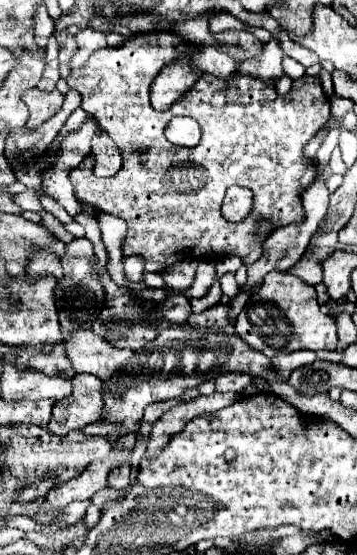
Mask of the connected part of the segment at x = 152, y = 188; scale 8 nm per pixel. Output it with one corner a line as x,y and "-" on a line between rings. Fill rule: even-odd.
149,31
149,35
131,35
121,47
105,47
105,49
99,49
99,51
97,51
97,63
101,63
101,71
105,71
105,73
109,75
109,79
121,79
123,85
137,85
137,91
125,91
125,95
133,95
133,99
121,101
121,111
125,111
125,117
121,117
121,127
125,127
131,137
139,137
139,139
133,139
133,143
129,143
129,147
133,147
133,149
129,149
129,151
131,151
131,155
137,157
137,161
135,161
135,163
123,163
123,167
119,169
119,173
113,175
113,177
109,177
109,179
95,177
95,175
93,175
93,169
89,167
89,161
71,171
71,183
73,183
73,187
75,187
75,197
77,197
77,201
87,203
87,205
99,209
101,213
111,213
111,215
115,215
115,217
125,219
125,223
127,223
127,235
125,235
125,241
123,241
123,255
127,255
127,257
129,257
129,255
139,255
139,257
143,257
143,261
145,261
145,271
155,271
155,273
157,273
157,271
161,273
161,271
165,271
167,267
171,267
173,263
177,263
177,261
181,261
181,259
189,259
189,257
191,257
191,259
217,259
217,257
237,255
237,257
241,257
243,265
249,267
249,265
253,265
253,263
261,257
261,245
257,243
257,235
255,235
255,229
257,229
257,223
260,219
267,219
271,221
273,225
277,225
277,227
289,225
289,223
301,223
301,219
303,219
303,211
301,211
301,193
303,193
303,191
313,183
313,179
315,179
315,161
309,159
309,157
303,153
305,137
307,137
307,141
309,141
313,135
317,135
317,133
323,129
323,125
329,121
329,115
331,115
331,111
329,111
329,99
325,97
325,93
323,93
323,89
321,89
321,83
319,83
317,79
305,77
305,79
293,83
291,91
287,91
285,95
281,95
281,93
277,93
277,89
275,89
275,87
277,87
275,79
261,79
261,77
255,77
255,75
239,73
239,71
233,71
233,73
227,75
227,77
215,77
215,75
211,75
211,73
203,73
201,79
197,79
197,83
193,83
193,87
189,87
189,91
187,91
183,97
179,97
179,101
175,101
169,111
165,111
165,113
155,111
155,109
151,107
151,103
149,103
149,87
151,87
153,79
155,79
157,73
159,73
165,65
169,65
171,61
181,59
181,57
191,57
193,53
195,53
195,45
183,41
175,31
-
175,115
189,115
189,117
193,117
193,119
201,125
203,139
201,139
201,143
199,143
195,149
173,149
171,143
165,141
163,129
167,127
169,119
175,117
-
232,185
246,187
253,192
253,209
251,209
251,213
243,220
243,223
229,223
229,221
225,221
223,215
221,215
221,201
223,201
225,189

